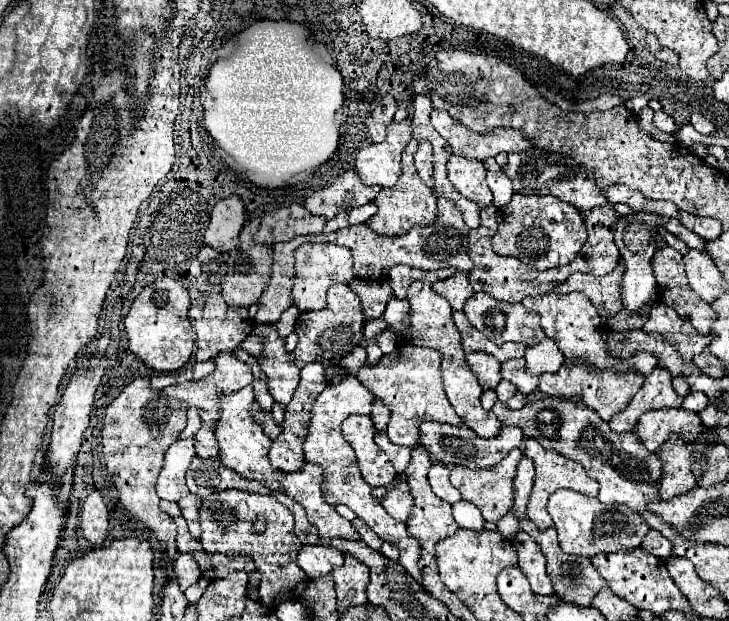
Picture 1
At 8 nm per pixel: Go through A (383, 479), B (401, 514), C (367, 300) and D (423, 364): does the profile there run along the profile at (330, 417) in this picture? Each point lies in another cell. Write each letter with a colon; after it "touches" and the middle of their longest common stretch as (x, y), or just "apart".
A: touches (352, 448)
B: touches (390, 514)
C: apart
D: touches (364, 386)

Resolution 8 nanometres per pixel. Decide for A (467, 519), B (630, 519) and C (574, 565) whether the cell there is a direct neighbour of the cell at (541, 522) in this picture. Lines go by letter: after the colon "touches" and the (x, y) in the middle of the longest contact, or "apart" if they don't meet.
A: apart
B: touches (565, 489)
C: touches (536, 525)

